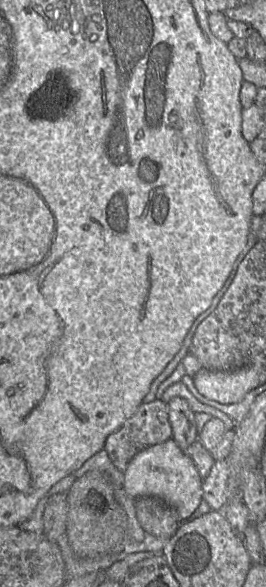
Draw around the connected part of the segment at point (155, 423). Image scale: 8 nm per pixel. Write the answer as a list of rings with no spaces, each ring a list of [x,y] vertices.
[[[156,399],[150,403],[142,403],[136,412],[105,440],[103,449],[107,452],[113,465],[122,473],[130,461],[144,449],[163,443],[172,438],[172,428],[169,421],[167,403]]]

